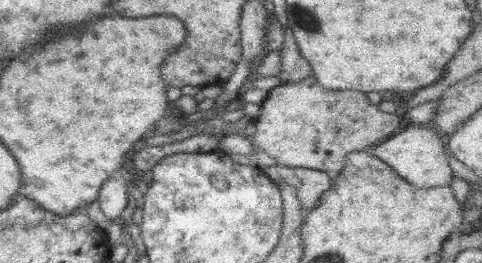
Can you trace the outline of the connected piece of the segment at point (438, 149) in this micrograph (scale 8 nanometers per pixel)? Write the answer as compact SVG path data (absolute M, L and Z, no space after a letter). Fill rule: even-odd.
M406 124L403 132L390 137L371 150L374 156L389 164L389 167L397 172L397 175L418 188L448 186L452 182L452 169L447 161L448 150L445 139L432 126Z

